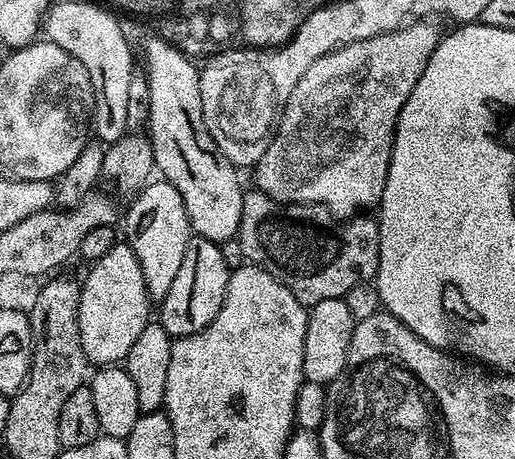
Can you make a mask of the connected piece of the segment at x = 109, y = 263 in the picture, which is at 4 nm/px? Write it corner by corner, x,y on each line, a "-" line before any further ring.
125,242
114,243
104,258
93,261
87,268
90,269
86,277
80,280
80,346
91,365
114,366
125,361
128,350
132,350
132,342
136,342
140,330
152,320
152,301
144,282
144,270
140,270
136,254

